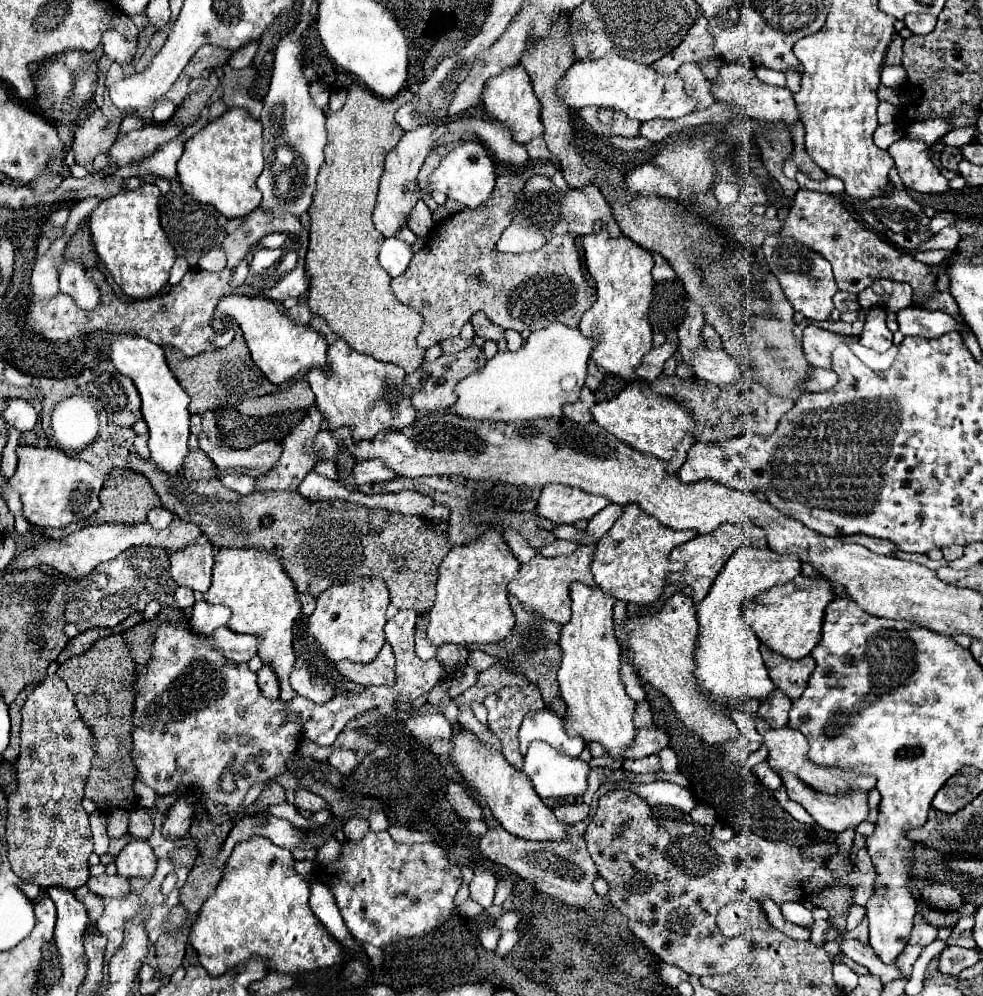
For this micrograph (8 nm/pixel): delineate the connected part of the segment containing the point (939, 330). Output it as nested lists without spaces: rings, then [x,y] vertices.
[[[902,308],[898,312],[900,332],[904,336],[922,336],[922,338],[940,338],[946,332],[958,330],[958,322],[942,312],[928,308]]]

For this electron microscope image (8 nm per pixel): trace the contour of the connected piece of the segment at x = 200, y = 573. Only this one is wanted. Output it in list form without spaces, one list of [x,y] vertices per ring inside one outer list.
[[[194,544],[170,556],[170,574],[178,586],[206,592],[212,576],[212,544]]]

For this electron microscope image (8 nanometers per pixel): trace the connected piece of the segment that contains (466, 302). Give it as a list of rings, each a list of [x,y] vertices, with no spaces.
[[[498,176],[496,188],[492,194],[492,200],[488,200],[488,206],[476,208],[476,210],[462,210],[446,218],[444,222],[438,222],[434,230],[430,232],[430,238],[422,250],[414,254],[412,268],[392,280],[392,292],[394,296],[406,304],[418,310],[424,316],[424,326],[418,336],[418,346],[428,348],[434,344],[440,344],[448,338],[456,338],[462,330],[462,326],[470,320],[470,316],[478,310],[486,312],[486,316],[504,330],[540,330],[548,326],[550,322],[562,322],[568,326],[578,326],[582,314],[596,302],[596,292],[590,288],[582,274],[580,254],[576,246],[574,234],[554,236],[550,238],[544,248],[536,250],[534,254],[500,254],[496,252],[496,234],[502,234],[506,226],[510,226],[514,214],[516,214],[516,200],[522,192],[526,180],[522,176]]]

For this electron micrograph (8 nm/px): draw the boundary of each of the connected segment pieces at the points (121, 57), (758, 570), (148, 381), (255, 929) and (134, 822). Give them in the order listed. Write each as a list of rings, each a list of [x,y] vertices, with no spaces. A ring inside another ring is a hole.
[[[106,30],[104,36],[102,36],[102,48],[104,48],[104,54],[108,58],[112,58],[114,62],[128,64],[136,56],[138,42],[136,40],[128,40],[126,36],[118,34],[116,30]]]
[[[740,546],[736,554],[726,562],[720,576],[712,584],[712,592],[696,606],[696,618],[700,622],[698,650],[696,650],[696,680],[700,690],[722,704],[736,700],[758,698],[764,700],[772,690],[774,682],[760,656],[760,640],[744,622],[744,608],[752,598],[762,596],[774,586],[790,582],[802,572],[798,556],[784,556],[772,550],[756,550],[752,546]]]
[[[112,334],[110,342],[110,360],[114,362],[116,370],[124,376],[128,376],[140,398],[142,398],[142,416],[150,428],[150,454],[152,460],[164,470],[164,472],[176,472],[182,468],[184,458],[188,454],[188,436],[190,436],[190,414],[188,414],[188,394],[180,388],[176,378],[172,376],[164,350],[140,336],[130,334]]]
[[[262,836],[236,844],[216,892],[204,902],[190,932],[190,944],[210,976],[220,976],[254,954],[266,958],[270,970],[280,974],[344,962],[346,950],[310,910],[310,886],[294,870],[294,862],[290,850]]]
[[[138,808],[136,812],[132,812],[130,814],[128,832],[132,836],[136,836],[136,838],[148,840],[152,836],[152,818],[150,818],[150,812],[148,810],[142,810],[142,808]]]

